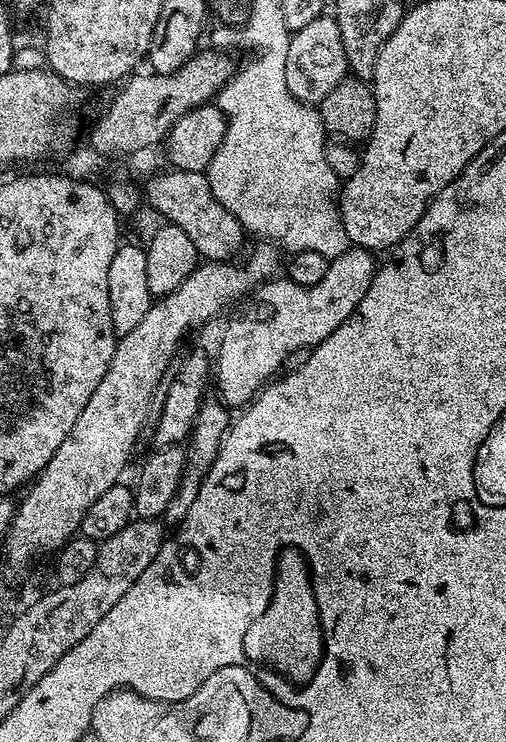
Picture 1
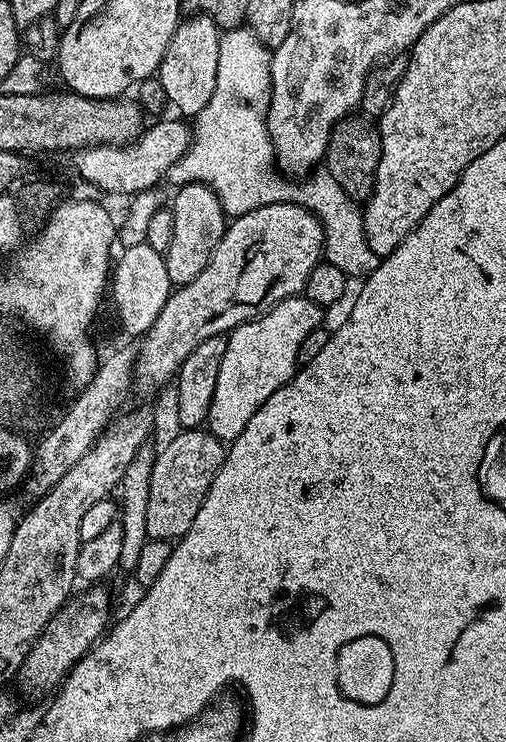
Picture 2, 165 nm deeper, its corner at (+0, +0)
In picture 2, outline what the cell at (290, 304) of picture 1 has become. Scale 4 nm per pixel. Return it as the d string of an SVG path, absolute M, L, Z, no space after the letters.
M291 296L275 304L263 316L247 320L227 333L226 355L222 357L222 366L218 369L218 382L214 386L214 398L206 421L207 431L222 442L231 442L246 430L246 422L298 370L296 355L299 344L314 329L321 327L322 309L310 302L305 296Z

